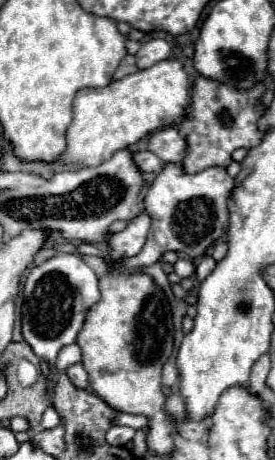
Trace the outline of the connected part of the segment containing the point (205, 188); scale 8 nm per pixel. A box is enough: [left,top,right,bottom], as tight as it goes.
[123,164,235,270]

